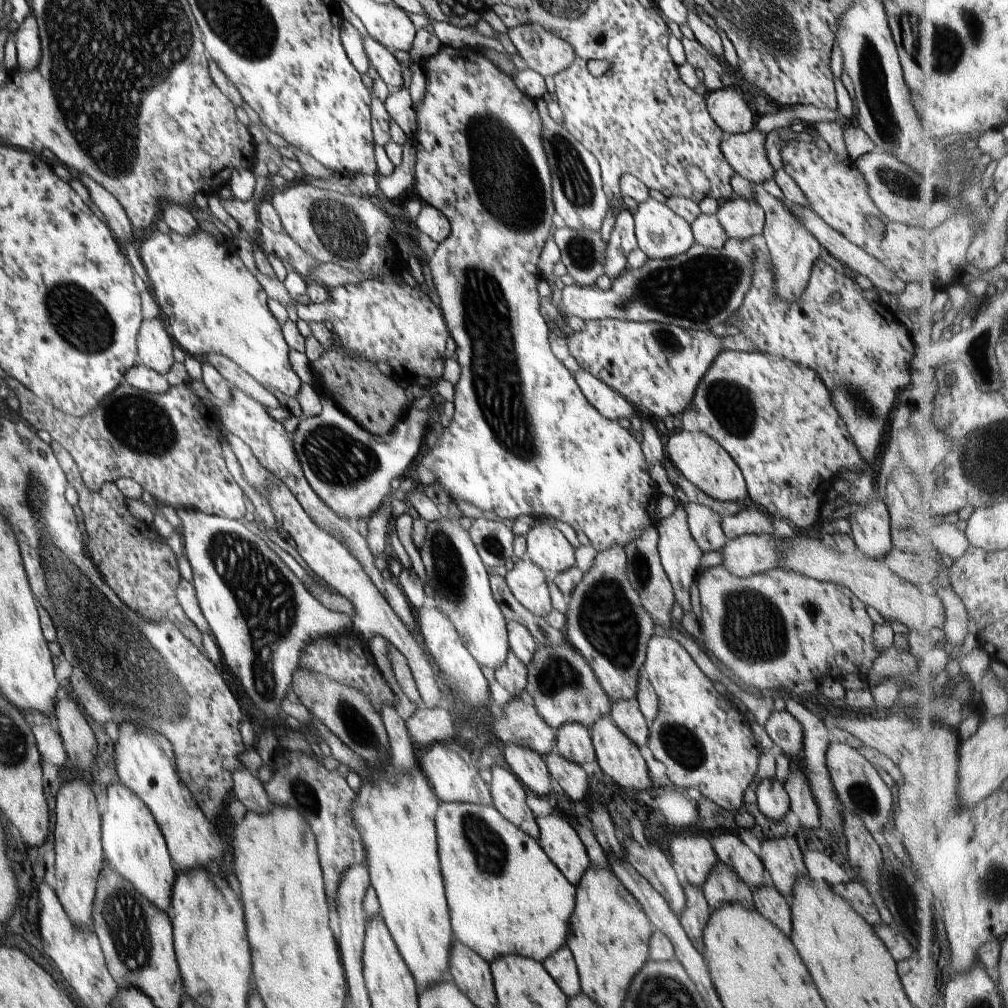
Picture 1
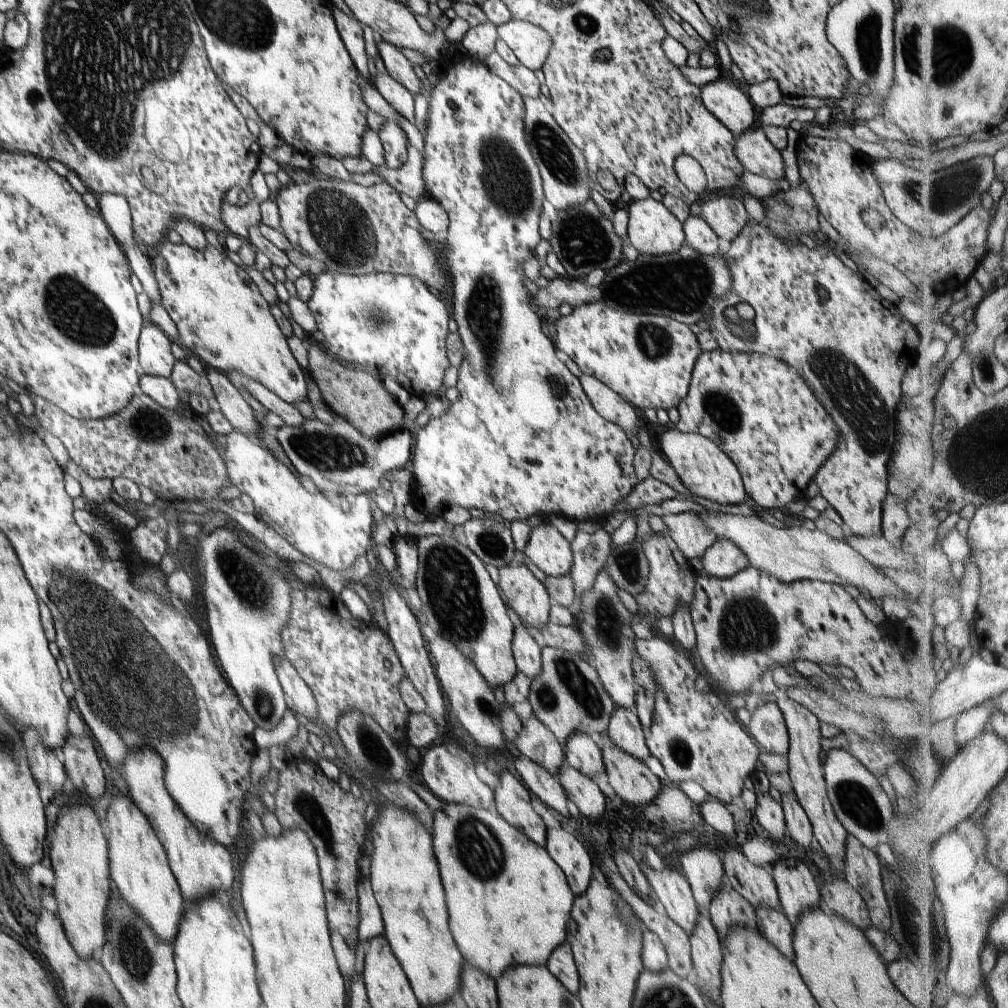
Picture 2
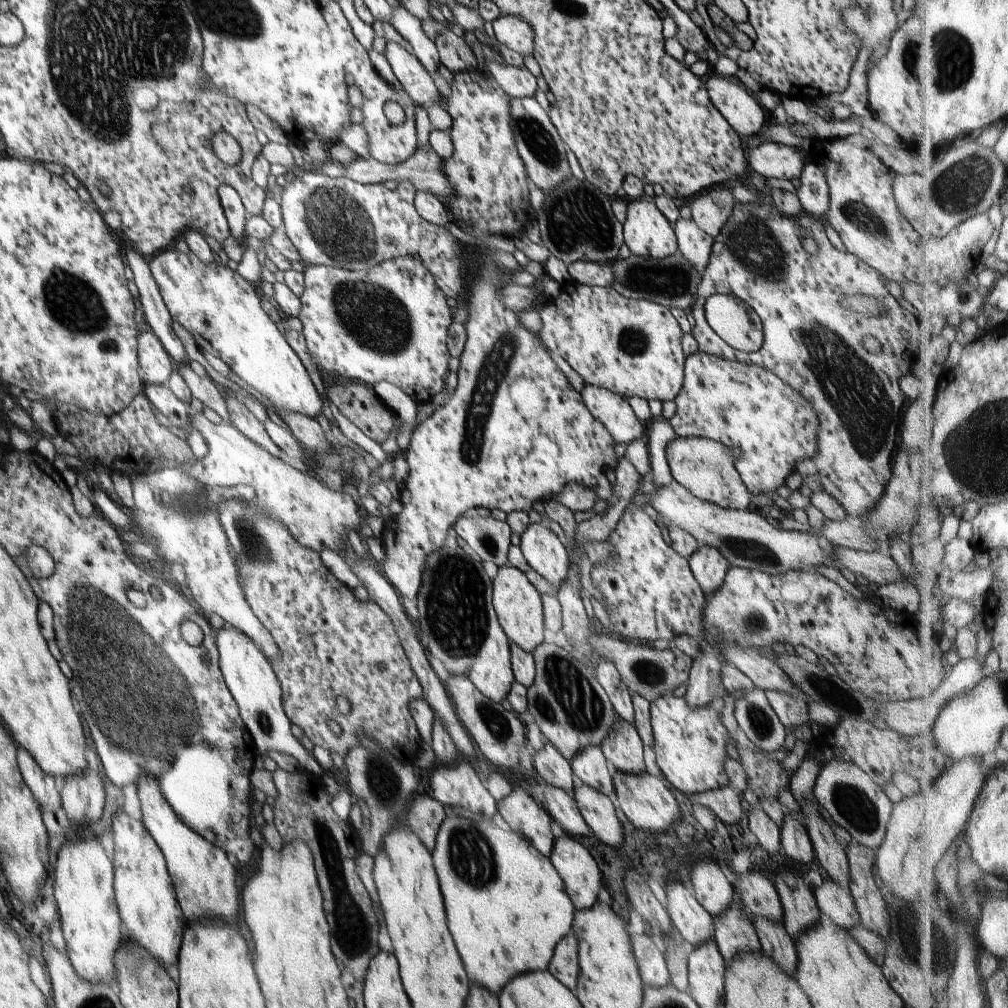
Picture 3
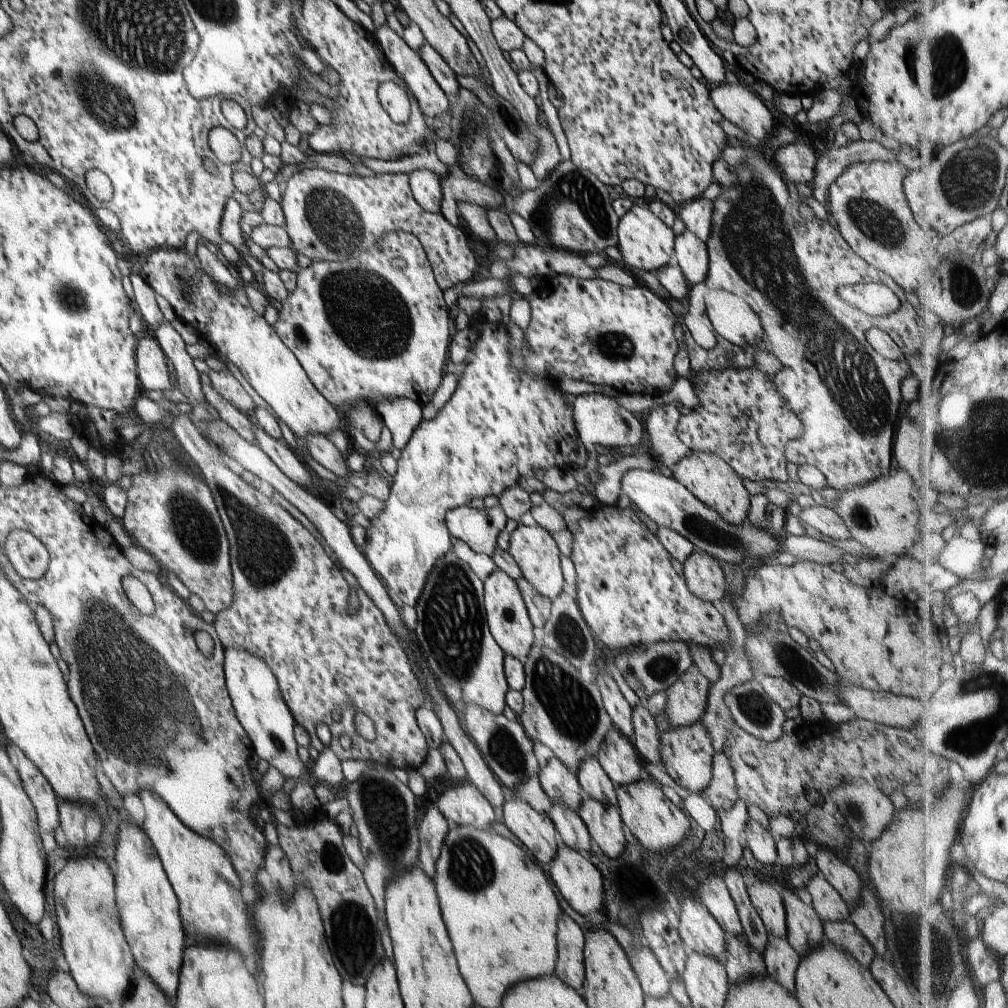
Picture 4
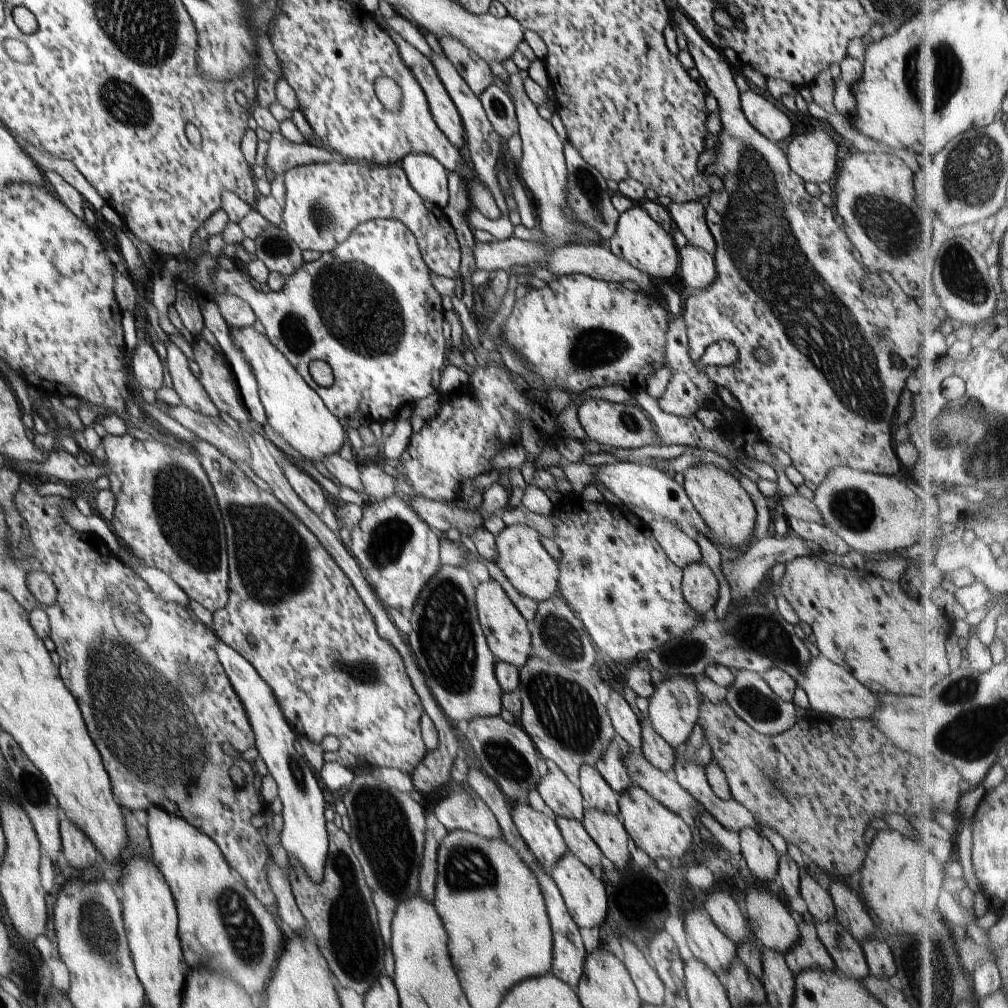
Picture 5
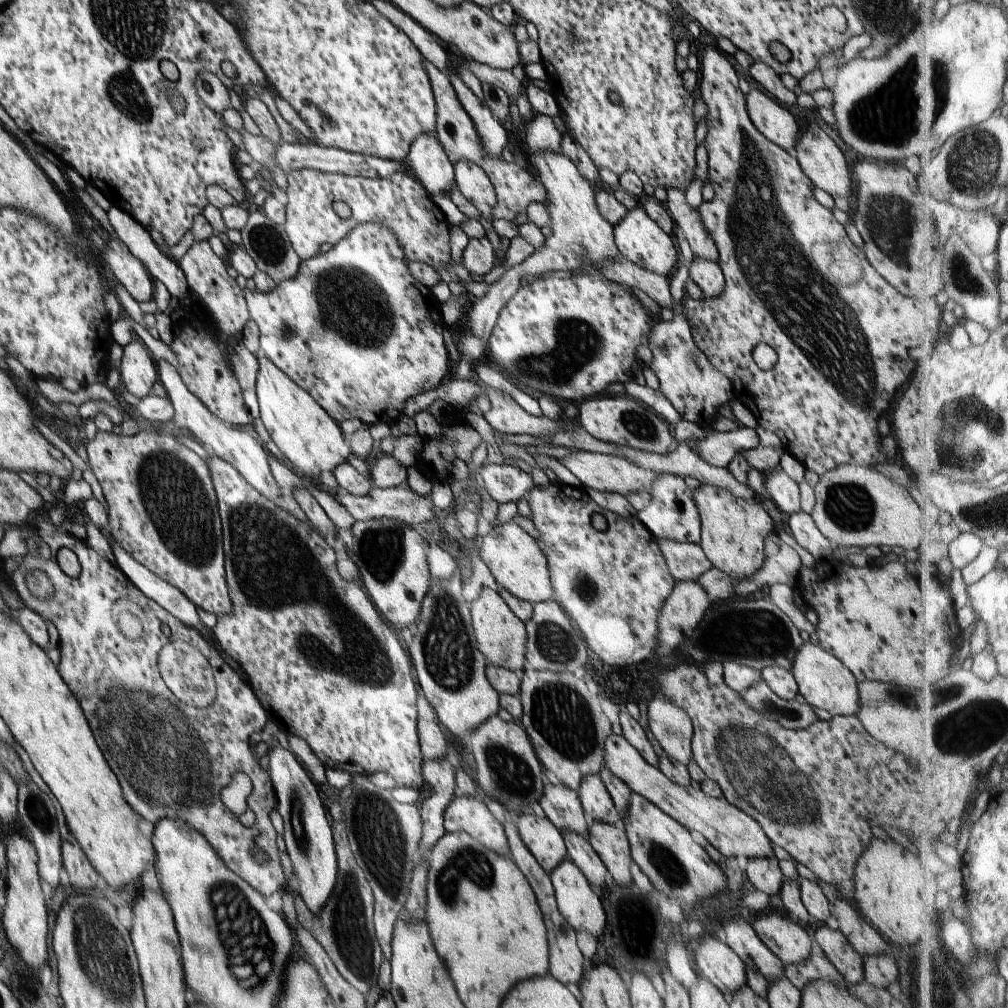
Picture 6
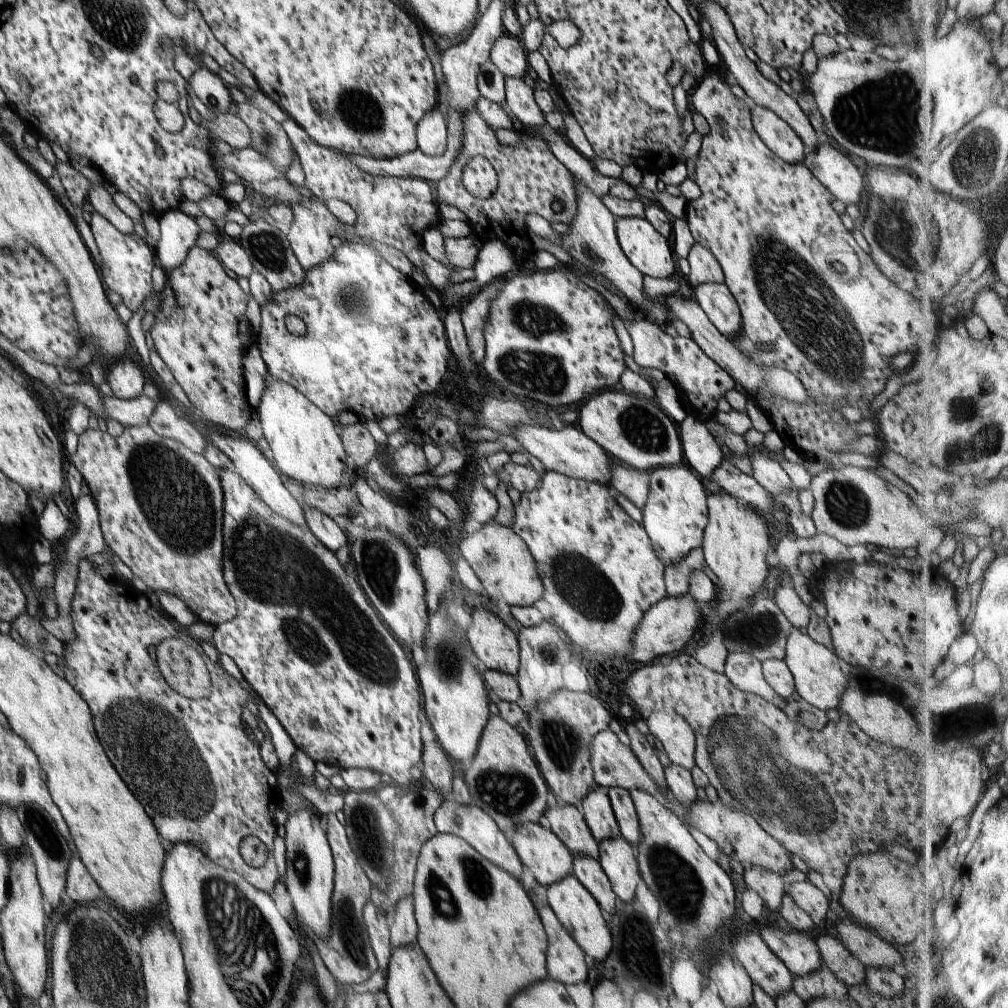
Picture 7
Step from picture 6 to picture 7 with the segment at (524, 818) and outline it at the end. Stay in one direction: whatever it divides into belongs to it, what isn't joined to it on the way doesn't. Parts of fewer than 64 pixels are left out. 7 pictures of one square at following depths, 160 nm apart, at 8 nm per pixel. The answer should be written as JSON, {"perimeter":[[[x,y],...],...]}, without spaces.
{"perimeter":[[[522,822],[514,832],[513,848],[541,886],[548,888],[572,874],[574,855],[539,823]]]}

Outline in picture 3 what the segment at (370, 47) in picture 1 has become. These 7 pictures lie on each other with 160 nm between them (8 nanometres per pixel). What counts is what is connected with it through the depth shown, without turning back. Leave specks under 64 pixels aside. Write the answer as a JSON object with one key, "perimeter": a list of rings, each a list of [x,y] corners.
{"perimeter":[[[388,41],[383,55],[403,86],[403,90],[416,105],[424,107],[432,100],[440,102],[442,94],[436,88],[431,74],[408,50],[395,42]]]}

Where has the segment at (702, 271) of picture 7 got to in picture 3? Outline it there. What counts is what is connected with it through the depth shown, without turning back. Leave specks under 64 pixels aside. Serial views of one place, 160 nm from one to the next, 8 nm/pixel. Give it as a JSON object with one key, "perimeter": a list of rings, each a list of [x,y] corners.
{"perimeter":[[[717,188],[694,197],[689,204],[692,220],[711,237],[718,236],[738,202],[730,189]]]}

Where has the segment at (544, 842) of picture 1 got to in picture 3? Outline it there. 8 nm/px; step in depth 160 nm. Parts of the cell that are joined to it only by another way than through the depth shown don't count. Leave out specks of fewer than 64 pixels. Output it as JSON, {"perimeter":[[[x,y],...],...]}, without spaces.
{"perimeter":[[[565,834],[555,838],[548,857],[560,873],[576,910],[590,908],[598,900],[598,890],[605,885],[604,875],[590,852],[574,837]]]}

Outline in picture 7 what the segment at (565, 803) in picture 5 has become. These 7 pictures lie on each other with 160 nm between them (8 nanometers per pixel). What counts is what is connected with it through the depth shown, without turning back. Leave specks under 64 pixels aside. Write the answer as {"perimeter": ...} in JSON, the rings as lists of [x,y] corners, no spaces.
{"perimeter":[[[559,803],[556,808],[548,807],[545,816],[552,825],[550,831],[573,855],[582,854],[600,860],[599,842],[593,838],[578,808]]]}

